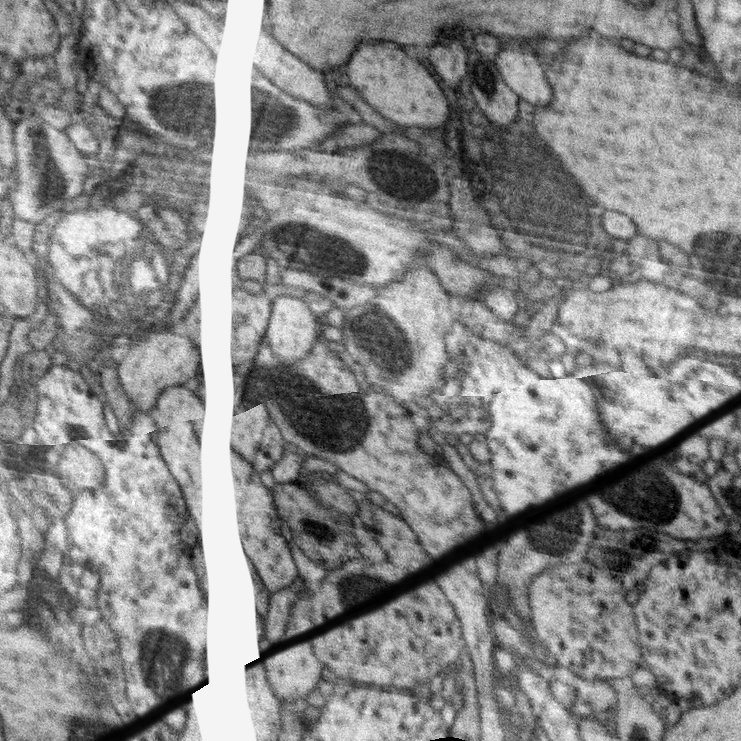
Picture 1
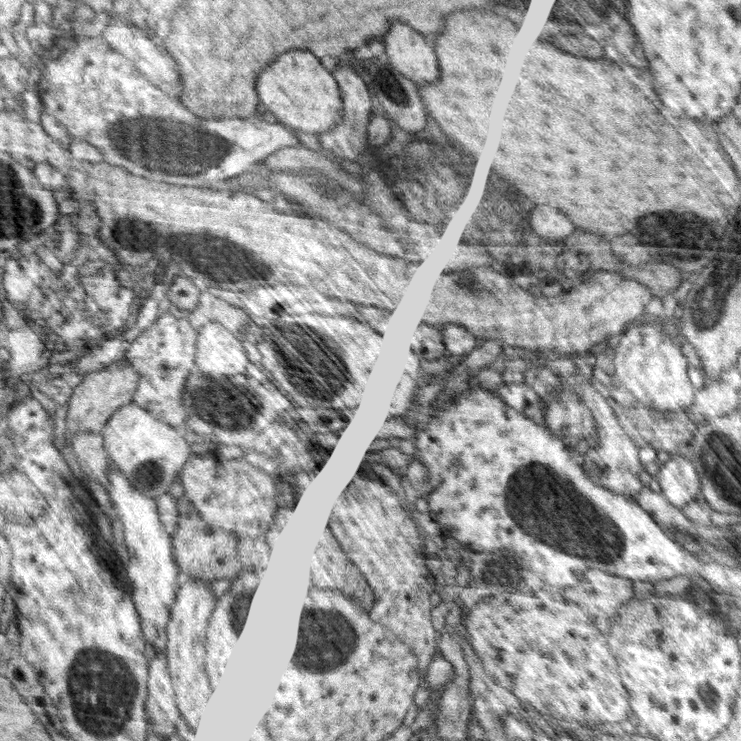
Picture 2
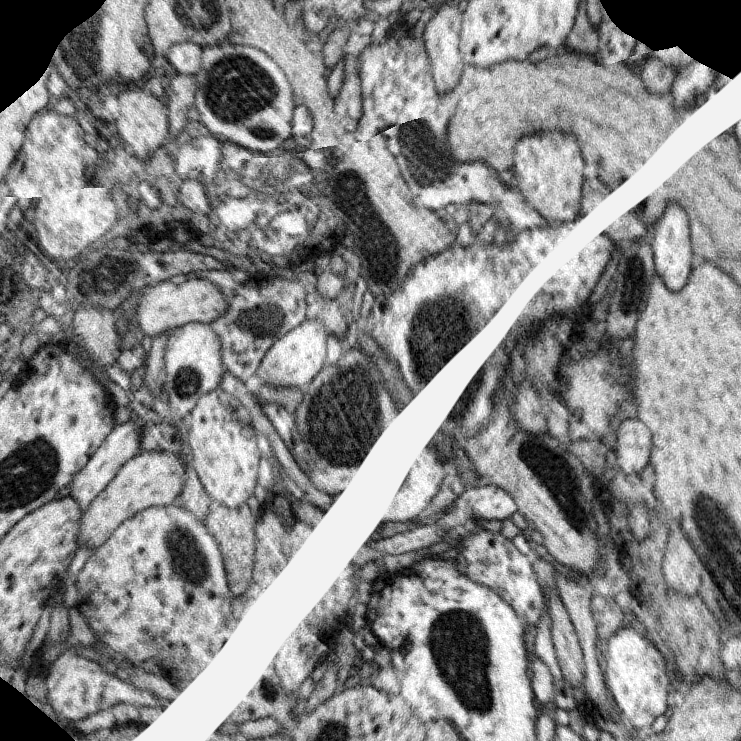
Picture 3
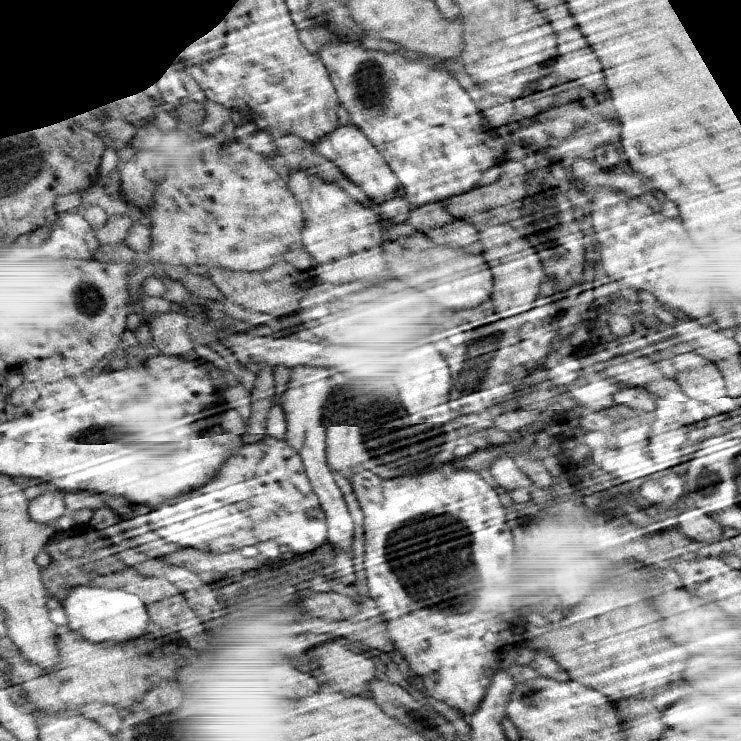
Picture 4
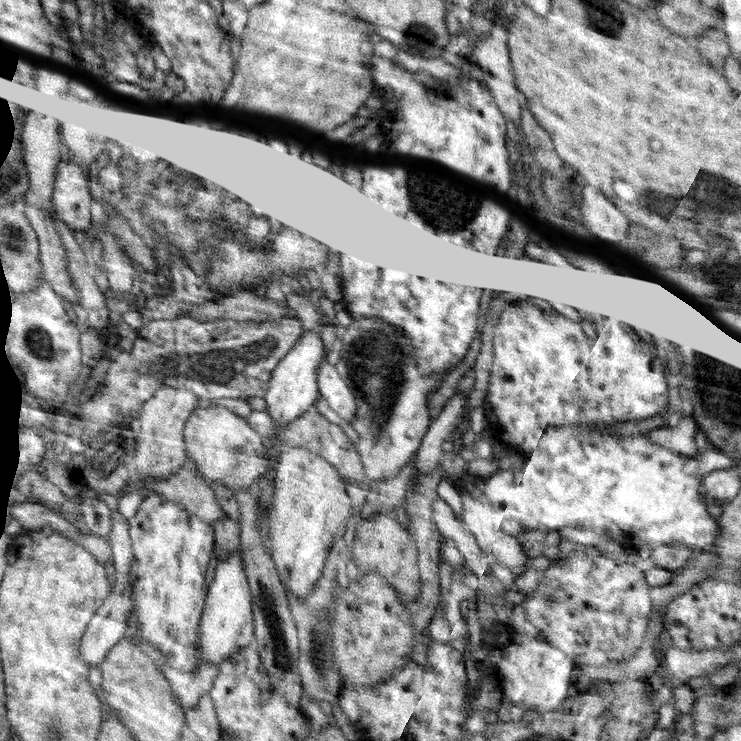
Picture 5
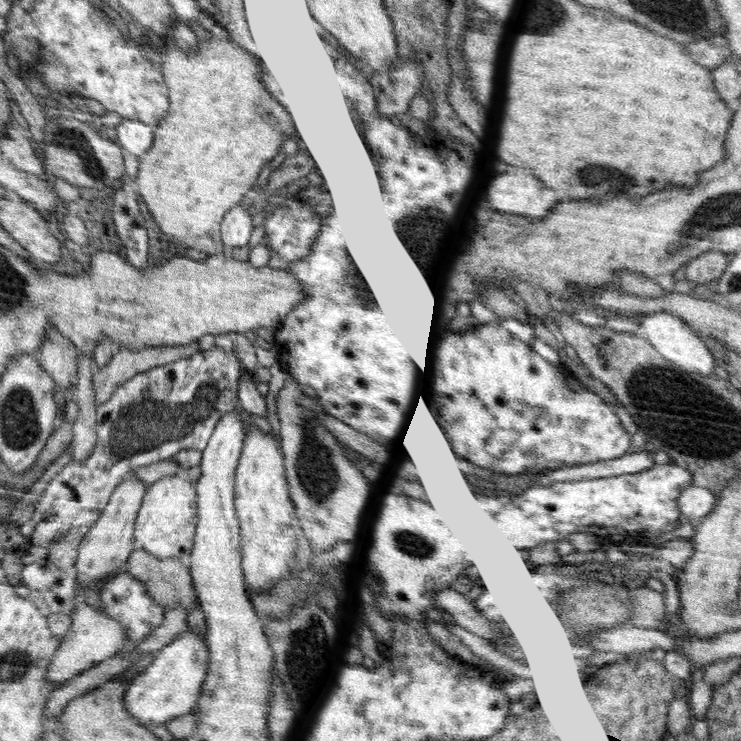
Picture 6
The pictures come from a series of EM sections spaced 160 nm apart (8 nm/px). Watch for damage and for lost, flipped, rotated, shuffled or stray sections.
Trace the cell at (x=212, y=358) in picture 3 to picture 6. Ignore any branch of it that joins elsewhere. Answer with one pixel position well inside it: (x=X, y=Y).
(x=167, y=520)

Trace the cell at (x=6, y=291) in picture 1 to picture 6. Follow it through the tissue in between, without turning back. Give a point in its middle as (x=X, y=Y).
(x=22, y=222)

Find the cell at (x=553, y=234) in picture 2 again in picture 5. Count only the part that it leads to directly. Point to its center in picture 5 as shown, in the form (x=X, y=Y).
(x=598, y=214)

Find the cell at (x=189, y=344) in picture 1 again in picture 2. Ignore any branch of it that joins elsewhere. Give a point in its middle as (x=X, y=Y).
(x=95, y=400)

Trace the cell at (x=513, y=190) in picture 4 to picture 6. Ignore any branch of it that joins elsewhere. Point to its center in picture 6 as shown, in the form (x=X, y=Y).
(x=168, y=579)

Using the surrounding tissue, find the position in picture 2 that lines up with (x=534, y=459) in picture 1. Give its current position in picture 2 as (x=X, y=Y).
(x=459, y=464)

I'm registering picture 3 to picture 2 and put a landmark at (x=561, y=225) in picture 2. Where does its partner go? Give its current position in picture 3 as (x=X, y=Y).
(x=650, y=458)

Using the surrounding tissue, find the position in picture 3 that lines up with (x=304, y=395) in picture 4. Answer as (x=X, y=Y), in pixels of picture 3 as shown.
(x=313, y=487)

